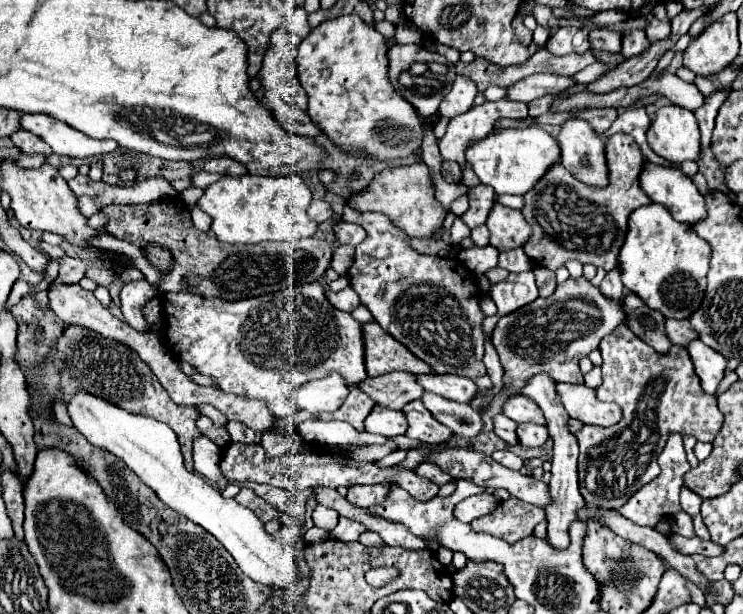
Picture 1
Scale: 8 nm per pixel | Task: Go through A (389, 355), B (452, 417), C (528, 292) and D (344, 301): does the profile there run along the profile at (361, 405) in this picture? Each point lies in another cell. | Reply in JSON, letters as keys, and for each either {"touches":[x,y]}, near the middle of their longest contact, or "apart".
{"A":"apart","B":"apart","C":"apart","D":"apart"}

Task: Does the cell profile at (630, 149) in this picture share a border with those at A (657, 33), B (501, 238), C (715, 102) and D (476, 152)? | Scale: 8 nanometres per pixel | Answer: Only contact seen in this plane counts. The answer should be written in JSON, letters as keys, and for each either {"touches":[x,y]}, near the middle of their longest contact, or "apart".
{"A":"apart","B":{"touches":[528,224]},"C":"apart","D":{"touches":[541,177]}}

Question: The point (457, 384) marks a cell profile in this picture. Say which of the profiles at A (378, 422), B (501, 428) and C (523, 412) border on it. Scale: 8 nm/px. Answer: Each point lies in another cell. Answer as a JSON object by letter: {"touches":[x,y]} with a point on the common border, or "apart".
{"A":"apart","B":"apart","C":"apart"}

